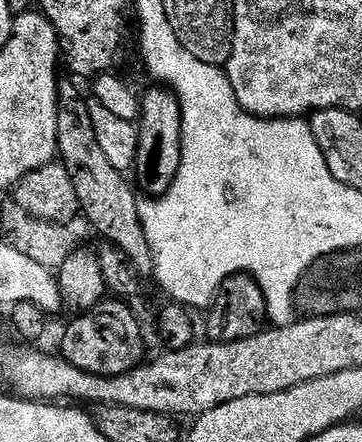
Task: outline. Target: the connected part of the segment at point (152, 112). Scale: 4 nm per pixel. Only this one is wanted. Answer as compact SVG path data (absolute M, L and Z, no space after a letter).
M152 85L148 92L140 95L138 126L140 136L134 168L135 182L145 196L165 195L170 185L174 185L174 177L178 177L178 169L182 165L182 109L179 95L167 85Z

